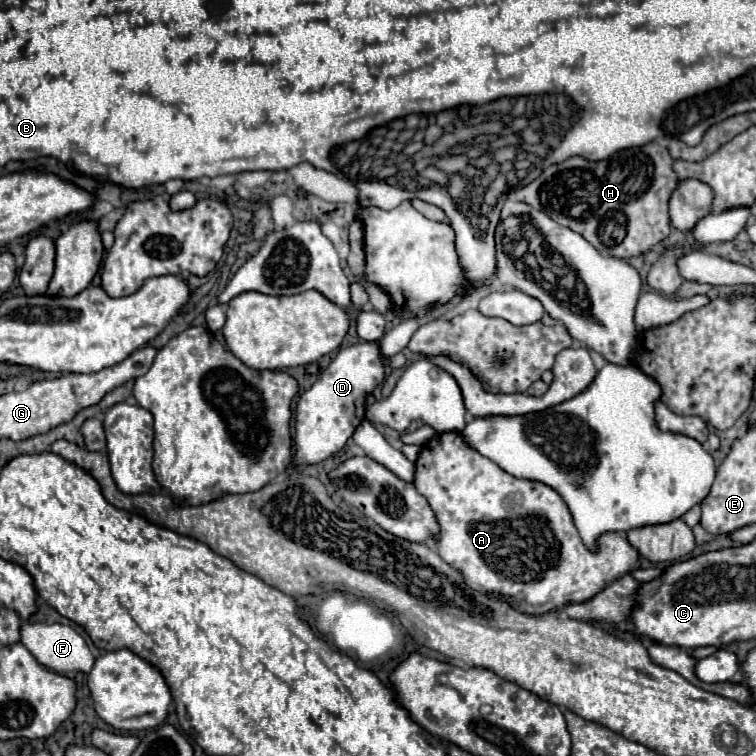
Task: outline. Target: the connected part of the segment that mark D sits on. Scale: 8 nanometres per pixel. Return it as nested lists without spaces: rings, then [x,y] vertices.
[[[360,342],[342,348],[322,372],[320,380],[298,400],[296,416],[296,450],[300,464],[316,464],[342,450],[346,440],[366,414],[366,394],[384,380],[380,350],[374,342]]]

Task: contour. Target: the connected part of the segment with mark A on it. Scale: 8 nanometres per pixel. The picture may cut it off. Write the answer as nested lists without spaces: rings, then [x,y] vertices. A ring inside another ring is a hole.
[[[444,432],[422,446],[416,460],[414,486],[436,514],[440,530],[434,538],[434,550],[440,558],[462,574],[466,586],[490,596],[502,596],[502,600],[514,604],[518,612],[540,616],[546,612],[558,612],[568,604],[586,602],[614,580],[640,568],[638,550],[630,546],[624,534],[614,532],[600,536],[598,552],[590,552],[582,544],[570,510],[556,490],[536,480],[510,476],[490,458],[470,448],[458,432]]]

